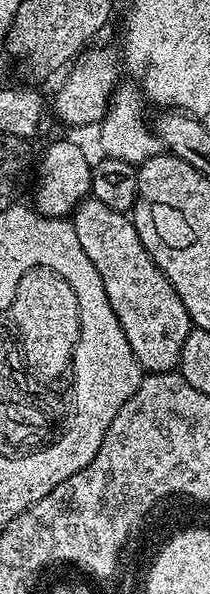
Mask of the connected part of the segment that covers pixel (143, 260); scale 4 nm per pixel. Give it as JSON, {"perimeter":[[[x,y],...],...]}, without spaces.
{"perimeter":[[[86,198],[73,211],[72,223],[76,230],[76,238],[80,238],[84,254],[88,254],[88,262],[96,266],[100,278],[104,281],[108,302],[112,302],[112,310],[124,330],[124,338],[128,338],[128,346],[132,346],[132,354],[136,354],[136,362],[142,367],[143,373],[175,371],[178,368],[180,354],[184,350],[184,338],[188,338],[192,327],[190,315],[188,310],[184,310],[184,302],[180,302],[180,294],[176,294],[168,278],[148,254],[144,242],[140,242],[140,234],[133,219],[125,212],[108,210],[104,202]]]}

